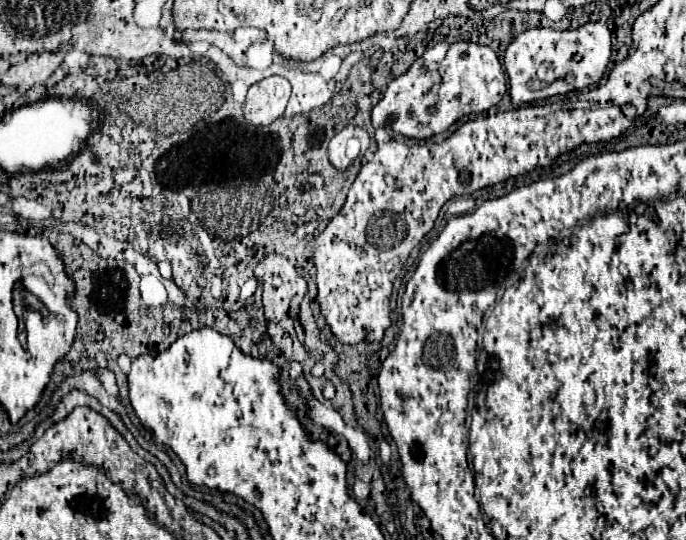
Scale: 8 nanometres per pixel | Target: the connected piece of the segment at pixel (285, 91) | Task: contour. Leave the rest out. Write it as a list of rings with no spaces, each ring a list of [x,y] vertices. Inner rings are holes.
[[[267,77],[249,87],[243,101],[245,121],[251,125],[271,125],[285,111],[291,95],[291,85],[283,77]]]

